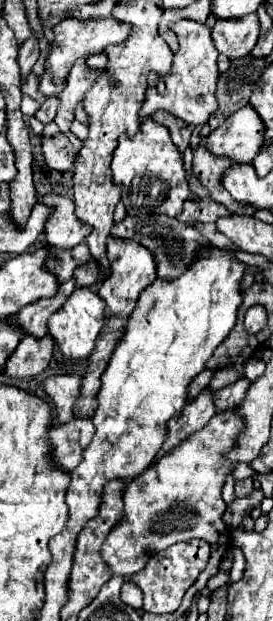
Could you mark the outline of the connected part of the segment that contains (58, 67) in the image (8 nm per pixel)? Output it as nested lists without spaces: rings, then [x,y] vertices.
[[[89,18],[89,20],[63,20],[55,26],[55,44],[49,48],[47,68],[53,72],[55,84],[65,84],[67,76],[77,60],[87,60],[93,54],[103,54],[107,46],[121,44],[131,34],[131,24],[119,22],[115,18]]]

